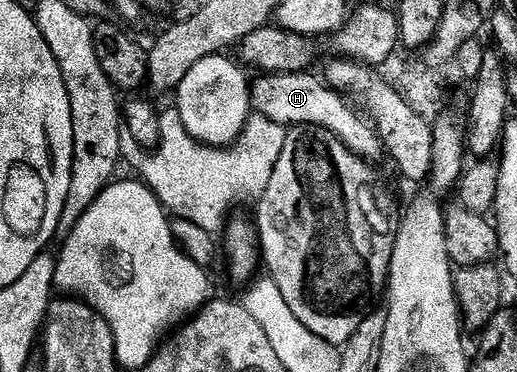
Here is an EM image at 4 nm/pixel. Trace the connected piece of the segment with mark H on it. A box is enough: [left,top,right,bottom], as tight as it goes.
[252,70,384,161]

